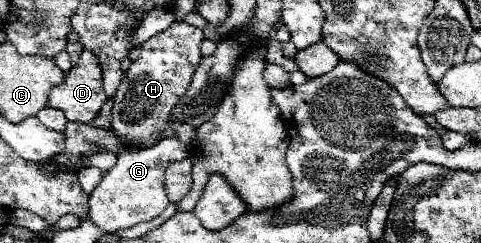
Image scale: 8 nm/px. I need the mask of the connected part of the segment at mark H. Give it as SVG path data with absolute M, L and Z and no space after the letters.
M175 21L167 31L155 35L153 39L141 45L141 53L137 59L131 61L117 93L113 105L113 129L121 131L133 147L147 147L157 141L157 127L165 127L163 137L177 137L185 145L191 145L197 137L193 127L185 127L183 123L169 123L169 111L177 105L177 101L185 95L187 87L191 85L193 71L201 61L201 47L203 31L187 25L183 21Z

